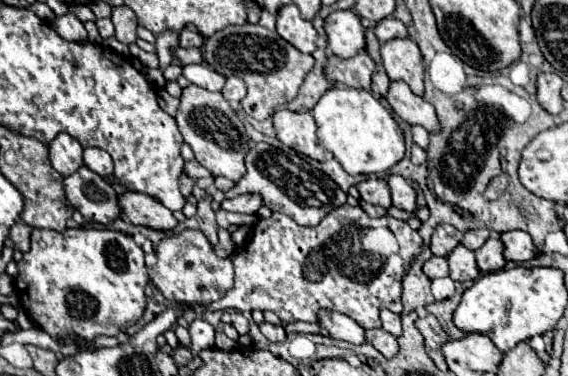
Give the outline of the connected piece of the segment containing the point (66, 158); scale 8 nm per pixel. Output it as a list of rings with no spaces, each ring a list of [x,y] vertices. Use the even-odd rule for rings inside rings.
[[[59,133],[49,145],[49,161],[53,169],[57,169],[61,175],[71,175],[83,165],[83,147],[77,139],[73,139],[67,133]]]

